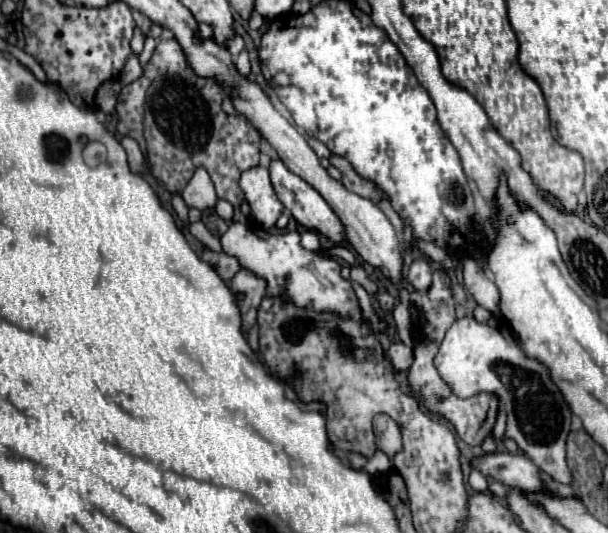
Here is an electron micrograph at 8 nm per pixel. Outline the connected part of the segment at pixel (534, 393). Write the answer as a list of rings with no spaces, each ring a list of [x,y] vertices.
[[[464,317],[458,319],[448,331],[446,337],[440,345],[440,351],[434,359],[440,377],[448,383],[448,387],[452,389],[452,393],[456,397],[472,397],[478,391],[492,391],[498,395],[502,409],[508,413],[508,423],[506,423],[506,437],[514,439],[518,443],[518,447],[546,473],[550,475],[554,481],[570,485],[572,483],[572,473],[566,465],[566,437],[570,431],[570,409],[566,405],[566,401],[562,399],[558,387],[550,381],[548,377],[548,369],[536,361],[530,359],[522,353],[518,341],[514,339],[510,327],[506,321],[498,321],[496,325],[492,325],[494,319],[490,319],[488,323],[480,323],[472,317]]]

